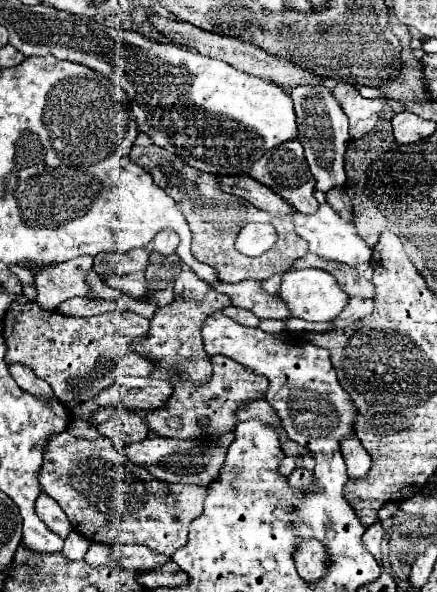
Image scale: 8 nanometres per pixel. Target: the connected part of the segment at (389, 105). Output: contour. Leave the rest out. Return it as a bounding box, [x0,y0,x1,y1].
[332,84,404,138]

